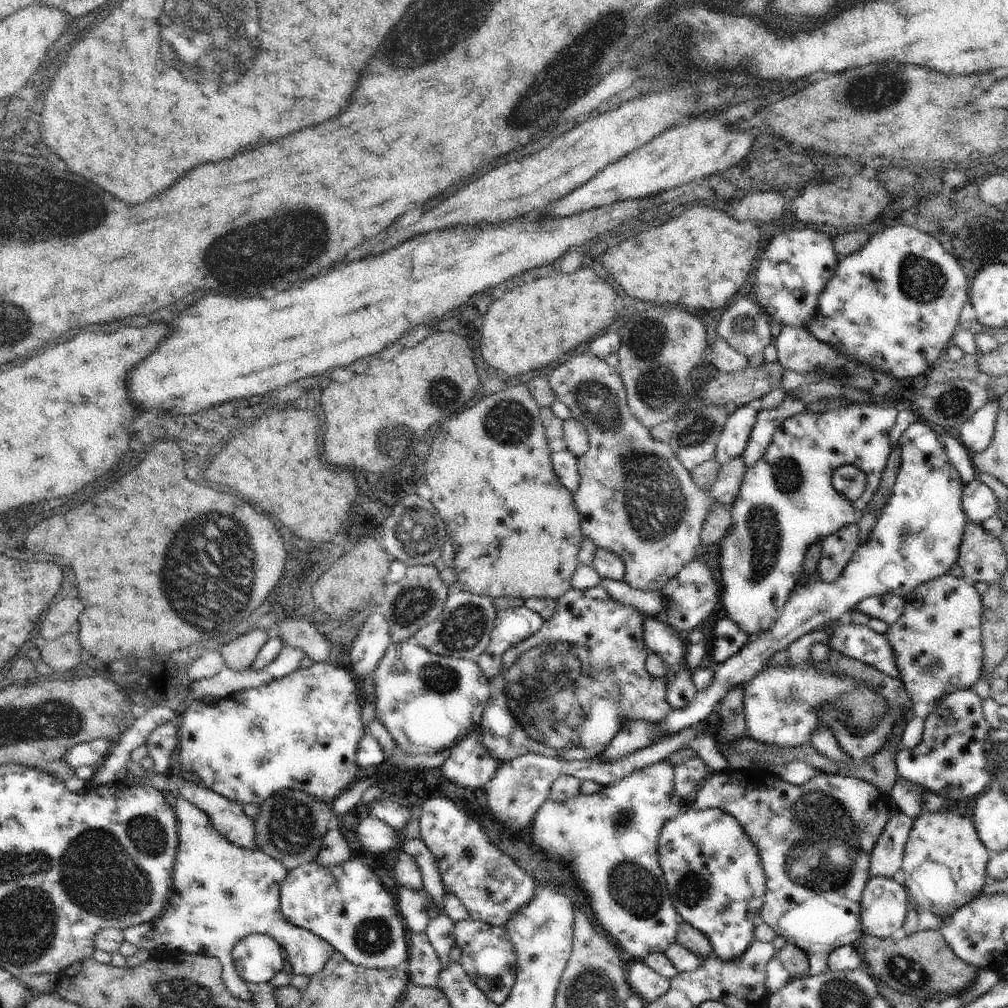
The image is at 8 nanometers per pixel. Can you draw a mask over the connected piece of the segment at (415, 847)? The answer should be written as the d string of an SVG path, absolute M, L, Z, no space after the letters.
M403 838L403 848L401 852L409 854L411 858L415 858L417 868L421 870L421 880L423 880L423 890L429 896L429 902L435 904L437 908L441 908L441 902L445 898L445 886L443 880L439 876L437 870L437 862L433 858L433 854L429 852L429 848L425 846L425 842L421 840L405 840Z

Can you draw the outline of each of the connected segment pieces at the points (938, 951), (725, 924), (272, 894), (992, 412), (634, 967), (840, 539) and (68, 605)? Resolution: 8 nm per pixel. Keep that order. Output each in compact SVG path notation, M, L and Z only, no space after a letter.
M923 930L915 932L907 938L893 940L893 938L873 938L873 936L861 936L863 938L863 964L869 970L869 974L883 982L885 986L893 988L895 992L907 994L917 998L921 1004L925 1004L931 996L945 994L945 996L959 996L963 990L971 988L979 972L983 968L971 966L957 958L953 950L947 946L939 930Z
M683 808L675 818L665 822L665 826L661 828L661 836L657 842L657 862L667 882L669 900L677 914L683 918L683 924L689 924L707 936L713 948L711 956L723 962L733 962L735 958L741 958L741 954L745 954L745 950L755 940L753 920L763 908L767 880L759 852L745 834L743 826L737 822L737 818L723 810Z
M177 798L173 800L173 808L179 818L179 850L177 870L173 874L173 898L169 900L169 906L161 918L125 930L127 942L133 942L141 950L167 946L167 950L217 958L223 966L221 976L229 994L245 1002L249 1002L253 994L247 990L247 982L235 972L231 950L249 934L271 936L285 950L293 974L305 974L307 978L317 974L327 964L335 948L313 932L285 922L281 916L279 886L289 870L263 850L245 850L223 838L213 828L211 818L191 802Z
M991 398L987 404L983 404L973 416L969 416L957 430L959 430L959 442L975 454L981 454L993 434L995 434L995 420L999 410L999 398Z
M627 962L627 982L643 1004L657 1000L669 988L669 980L653 972L645 962Z
M849 524L837 530L837 534L827 536L821 544L821 560L817 564L817 572L823 582L833 582L839 578L853 552L859 548L859 524Z
M61 596L43 616L39 624L39 636L45 638L47 642L53 642L55 638L61 638L69 634L71 630L79 628L79 616L83 614L85 606L77 598L67 598Z

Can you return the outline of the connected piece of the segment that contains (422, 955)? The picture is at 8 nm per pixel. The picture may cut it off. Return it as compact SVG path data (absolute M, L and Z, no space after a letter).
M411 934L407 936L409 944L409 958L407 958L407 970L409 970L409 982L411 986L423 986L423 988L435 988L441 972L441 960L433 946L429 944L427 934Z

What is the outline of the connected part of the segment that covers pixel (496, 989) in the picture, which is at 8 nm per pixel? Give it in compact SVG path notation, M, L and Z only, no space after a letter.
M467 918L467 920L455 924L453 934L455 934L455 946L461 948L459 964L463 966L469 980L493 1004L501 1006L505 1000L509 1000L509 994L511 994L513 984L517 980L517 956L515 956L515 950L513 950L507 930Z

